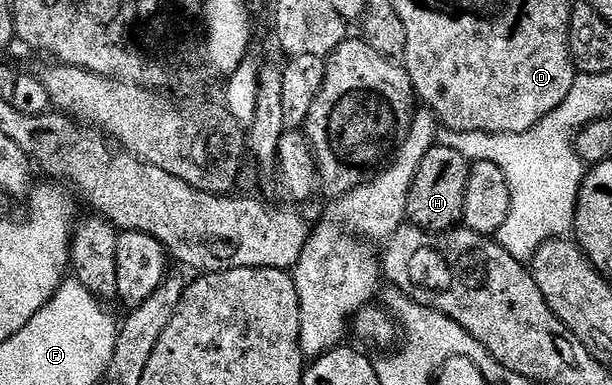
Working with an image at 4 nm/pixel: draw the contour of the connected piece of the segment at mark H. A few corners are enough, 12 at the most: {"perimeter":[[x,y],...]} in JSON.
{"perimeter":[[433,146],[409,194],[412,223],[458,227],[473,168],[450,146]]}

